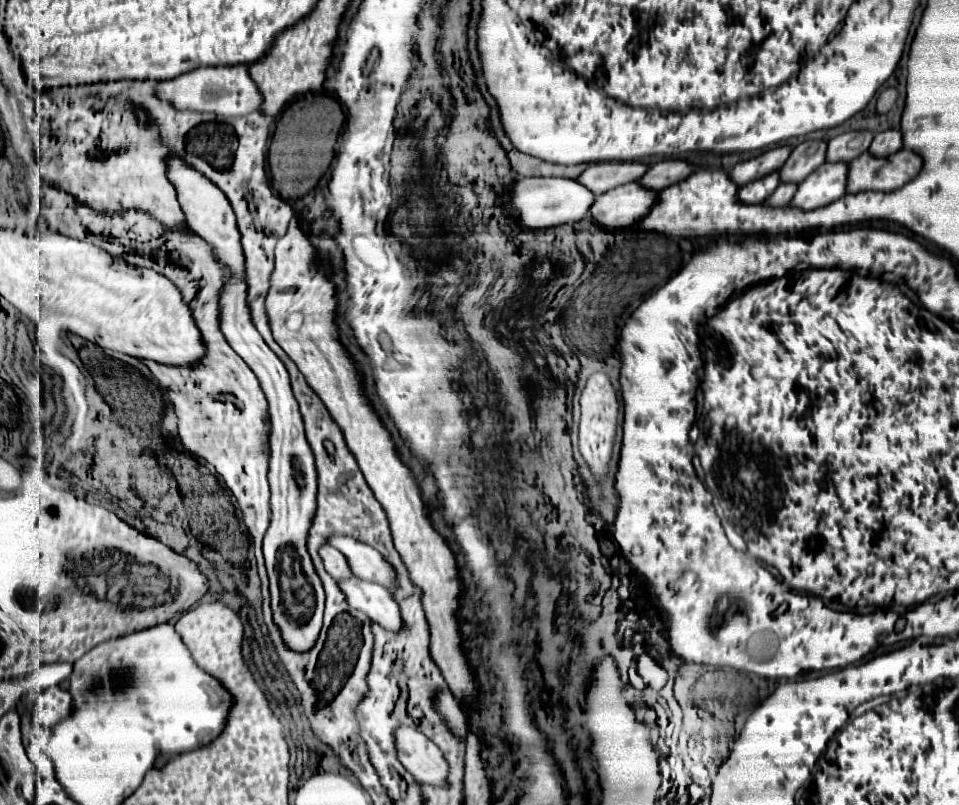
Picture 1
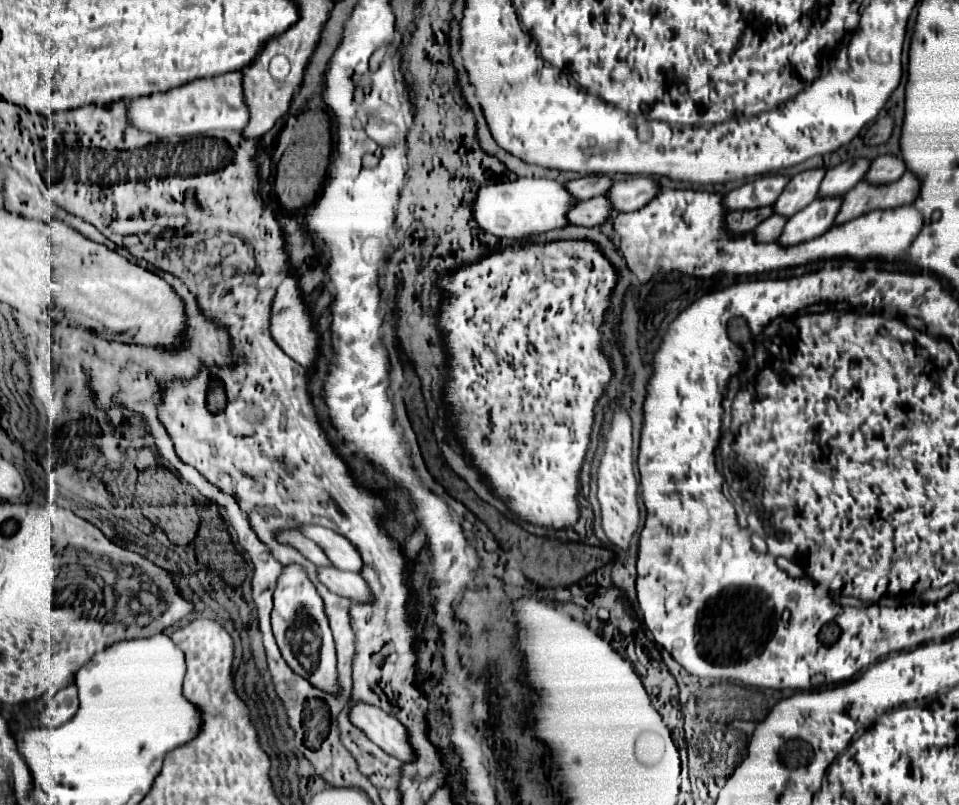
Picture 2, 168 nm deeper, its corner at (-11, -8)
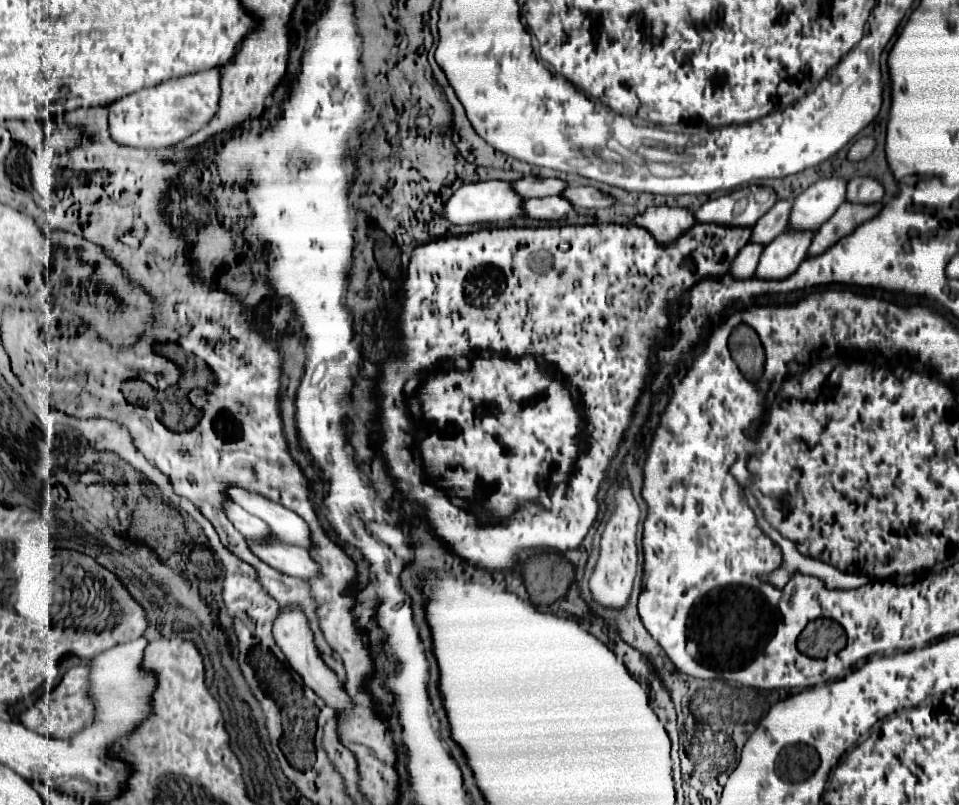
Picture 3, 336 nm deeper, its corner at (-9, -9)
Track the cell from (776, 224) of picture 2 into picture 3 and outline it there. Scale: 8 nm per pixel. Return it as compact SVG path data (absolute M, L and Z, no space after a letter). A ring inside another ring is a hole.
M748 243L740 255L736 255L732 267L730 267L730 275L734 279L750 279L756 271L756 265L758 265L758 257L762 253L762 247L760 245L754 245L754 243Z

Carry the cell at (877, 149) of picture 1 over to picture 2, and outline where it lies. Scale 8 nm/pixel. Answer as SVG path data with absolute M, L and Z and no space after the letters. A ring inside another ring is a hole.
M884 154L872 160L872 166L866 174L866 180L872 184L888 184L898 180L906 172L906 164L900 156Z

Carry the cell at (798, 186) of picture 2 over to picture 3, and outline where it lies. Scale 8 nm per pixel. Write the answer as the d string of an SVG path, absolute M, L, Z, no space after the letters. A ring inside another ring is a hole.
M778 201L754 227L750 241L766 247L770 241L774 241L780 233L786 231L788 225L788 211L792 207L792 201Z

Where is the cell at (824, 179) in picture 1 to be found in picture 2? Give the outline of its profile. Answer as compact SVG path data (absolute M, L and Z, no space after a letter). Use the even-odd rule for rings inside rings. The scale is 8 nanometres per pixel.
M842 196L816 198L804 210L788 218L778 242L782 246L792 246L792 244L800 244L804 240L822 236L834 224L836 214L842 206L842 200L844 200Z

